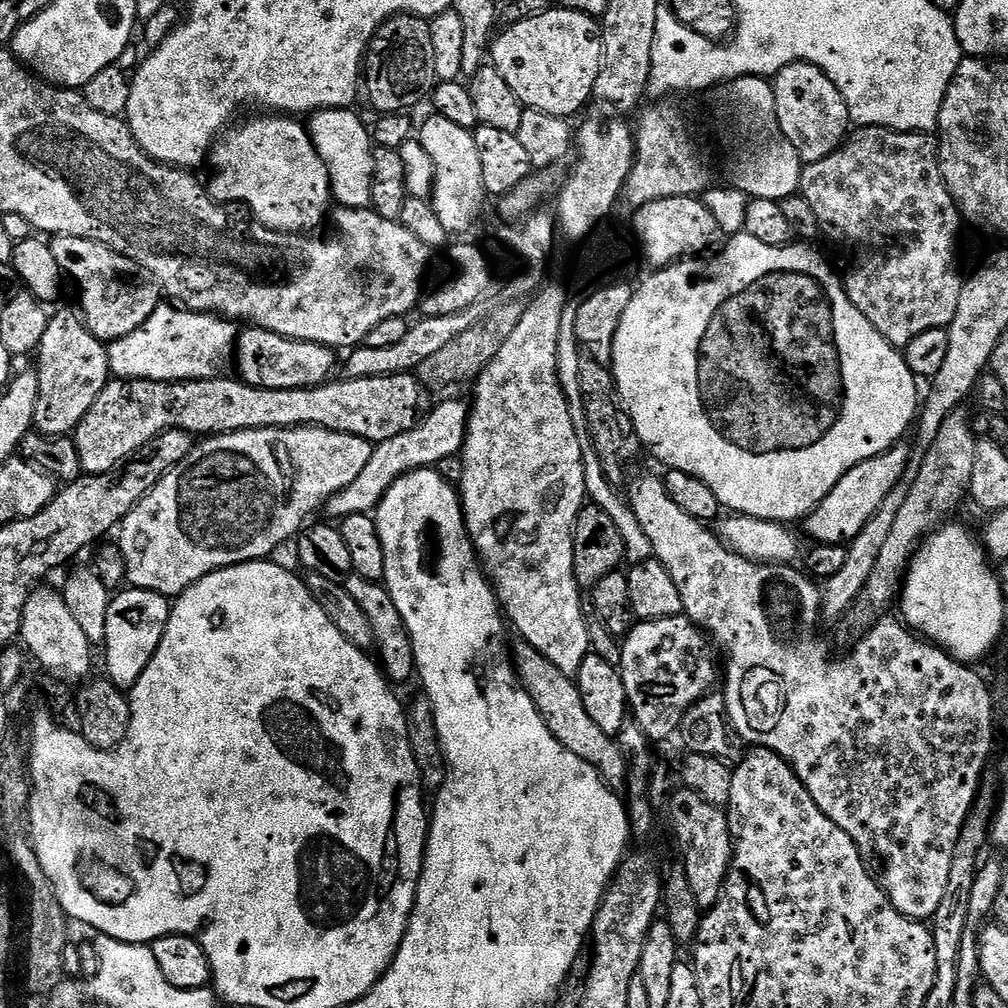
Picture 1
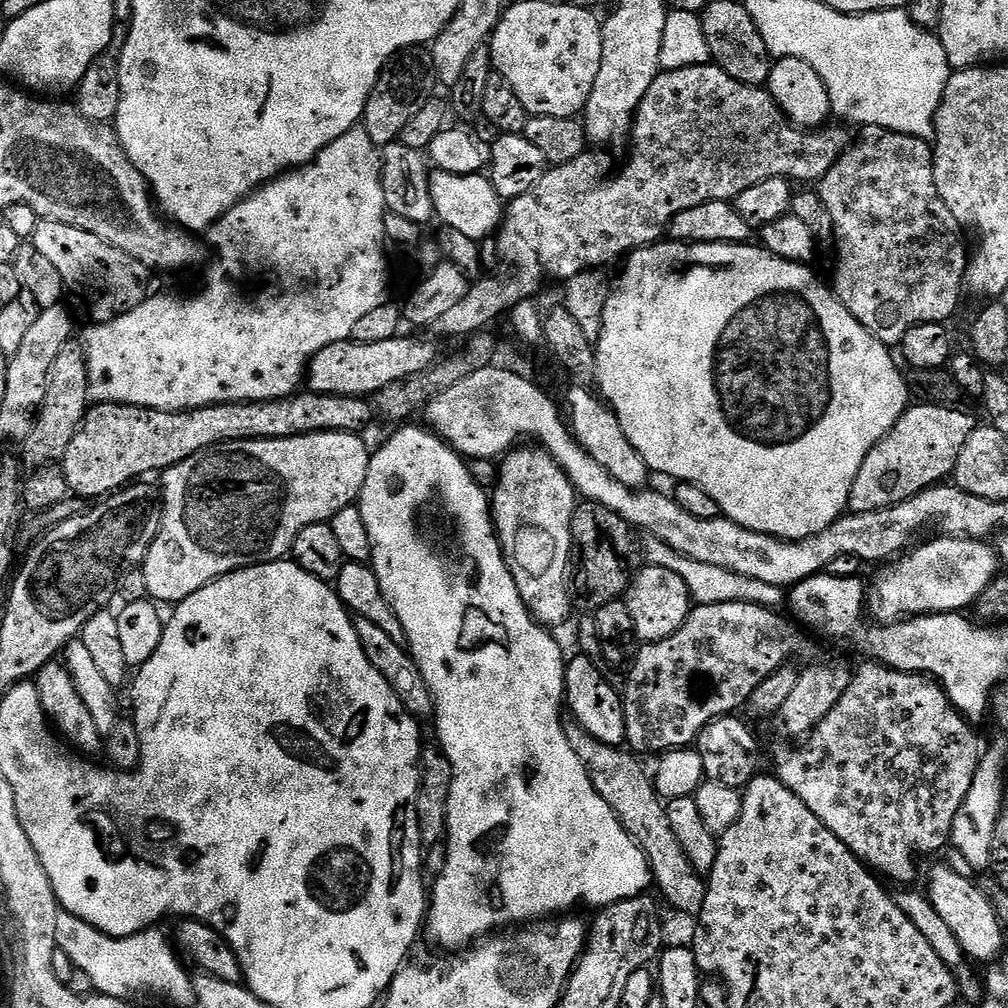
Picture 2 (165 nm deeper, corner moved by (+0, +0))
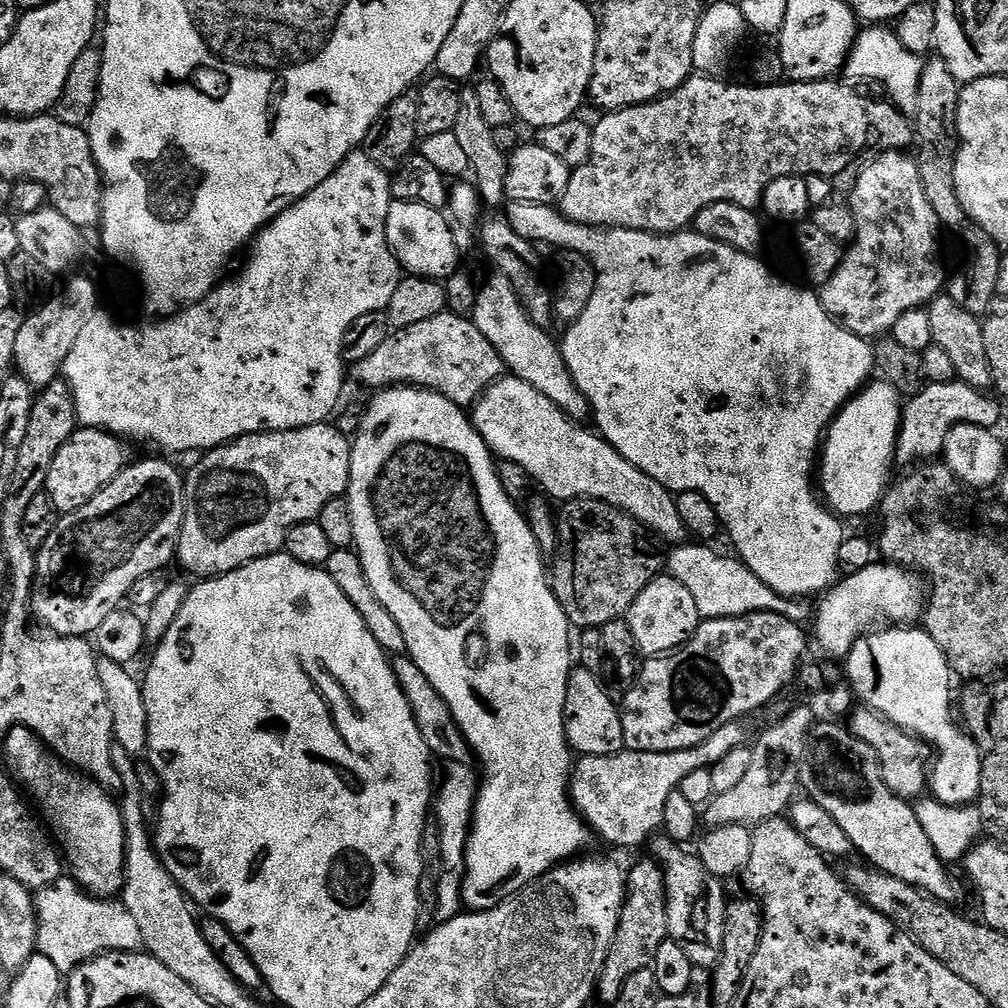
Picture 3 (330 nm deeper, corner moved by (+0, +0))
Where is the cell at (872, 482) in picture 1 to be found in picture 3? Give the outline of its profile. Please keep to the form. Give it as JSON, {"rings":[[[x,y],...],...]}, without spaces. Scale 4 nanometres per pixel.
{"rings":[[[959,382],[928,384],[921,387],[920,391],[903,405],[900,413],[900,433],[896,439],[895,463],[916,466],[921,462],[935,461],[943,453],[950,430],[954,430],[959,424],[995,429],[996,423],[1000,420],[1001,401],[991,400],[988,395],[987,391]]]}

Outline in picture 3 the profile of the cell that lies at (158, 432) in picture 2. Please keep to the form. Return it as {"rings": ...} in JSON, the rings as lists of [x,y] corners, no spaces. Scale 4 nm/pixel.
{"rings":[[[83,426],[77,427],[76,433],[71,436],[54,454],[54,462],[50,462],[50,474],[46,474],[44,491],[48,493],[50,502],[54,502],[60,516],[74,514],[74,510],[82,510],[90,498],[94,498],[118,474],[129,467],[128,452],[119,439],[103,432],[95,431]]]}

